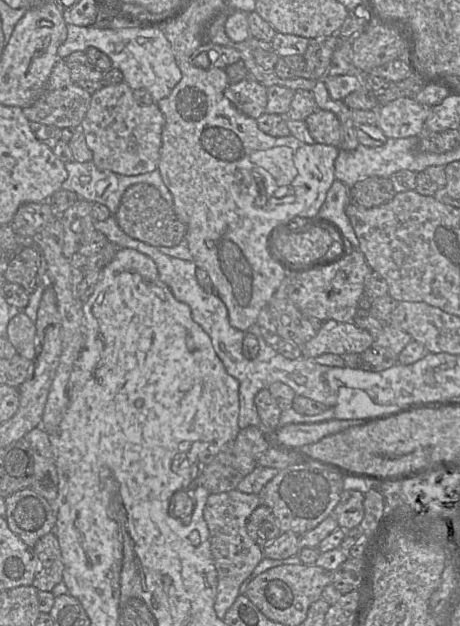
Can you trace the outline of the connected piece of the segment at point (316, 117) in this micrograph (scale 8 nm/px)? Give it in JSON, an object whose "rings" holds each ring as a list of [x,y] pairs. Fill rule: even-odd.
{"rings":[[[317,109],[304,120],[309,133],[319,144],[340,146],[342,128],[338,117],[329,110]]]}

